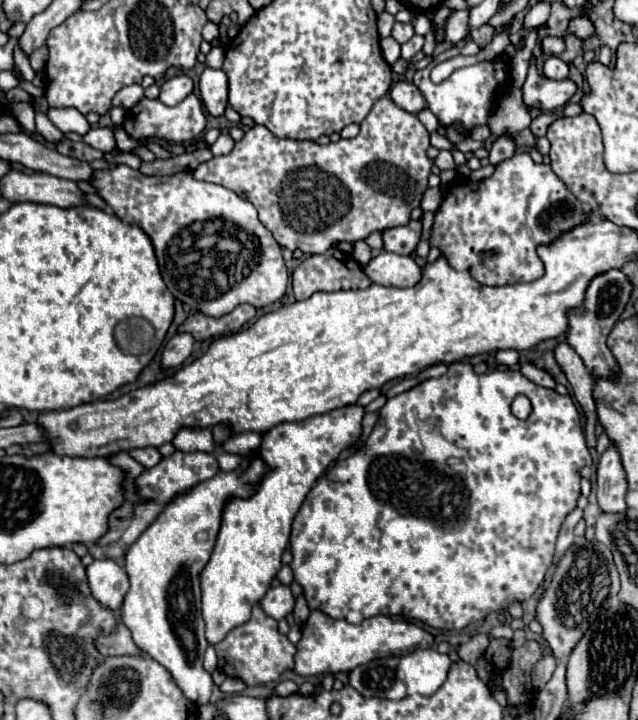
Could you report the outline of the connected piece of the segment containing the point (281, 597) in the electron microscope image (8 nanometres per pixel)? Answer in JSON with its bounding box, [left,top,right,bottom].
[261,585,295,621]

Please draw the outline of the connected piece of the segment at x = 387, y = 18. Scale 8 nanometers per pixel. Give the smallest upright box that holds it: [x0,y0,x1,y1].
[377,11,395,39]

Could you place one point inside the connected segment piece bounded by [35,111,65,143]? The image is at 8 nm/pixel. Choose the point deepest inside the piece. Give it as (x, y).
(44, 127)

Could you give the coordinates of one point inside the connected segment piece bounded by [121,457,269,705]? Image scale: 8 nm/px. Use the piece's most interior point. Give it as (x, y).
(162, 609)

